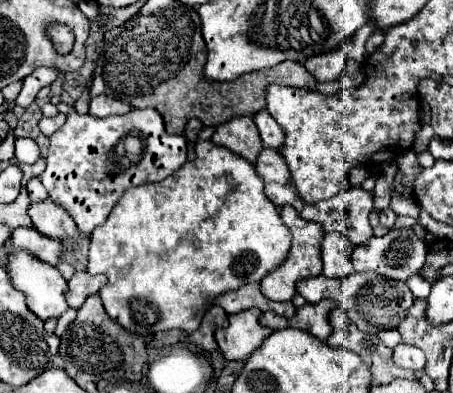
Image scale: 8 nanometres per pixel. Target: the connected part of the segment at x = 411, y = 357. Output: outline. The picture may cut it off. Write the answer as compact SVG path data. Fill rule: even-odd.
M398 344L398 346L394 348L394 356L392 356L392 358L394 358L396 366L408 368L408 370L414 370L414 372L422 370L424 364L426 364L424 354L420 352L420 348L408 346L408 344Z

